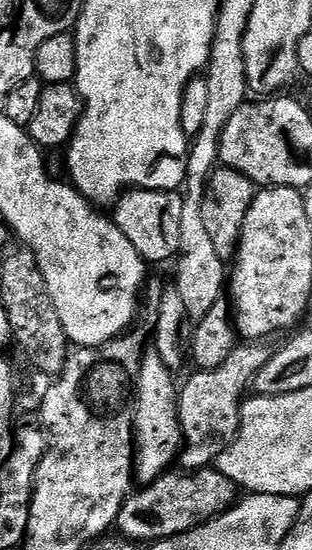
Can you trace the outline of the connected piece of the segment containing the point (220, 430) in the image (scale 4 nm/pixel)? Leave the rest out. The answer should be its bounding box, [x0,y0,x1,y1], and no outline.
[178,348,272,471]

